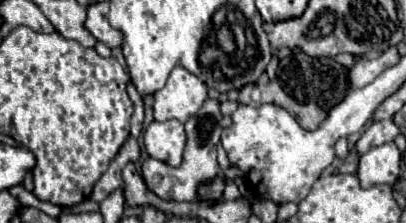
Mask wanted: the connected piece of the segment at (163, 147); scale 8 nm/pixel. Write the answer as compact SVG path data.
M153 120L143 132L143 142L151 158L163 160L171 166L181 164L185 130L179 120L167 120L167 122Z

